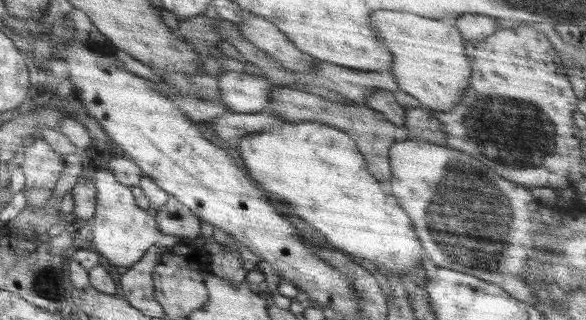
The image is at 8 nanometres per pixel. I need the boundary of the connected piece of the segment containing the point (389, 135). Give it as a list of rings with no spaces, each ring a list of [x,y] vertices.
[[[273,85],[270,96],[263,111],[265,115],[285,118],[288,123],[320,123],[339,128],[347,132],[351,139],[357,142],[357,147],[366,160],[367,169],[376,180],[384,181],[392,178],[389,148],[398,142],[395,137],[397,126],[381,112],[372,110],[368,106],[362,106],[360,103],[342,104],[286,85]]]

